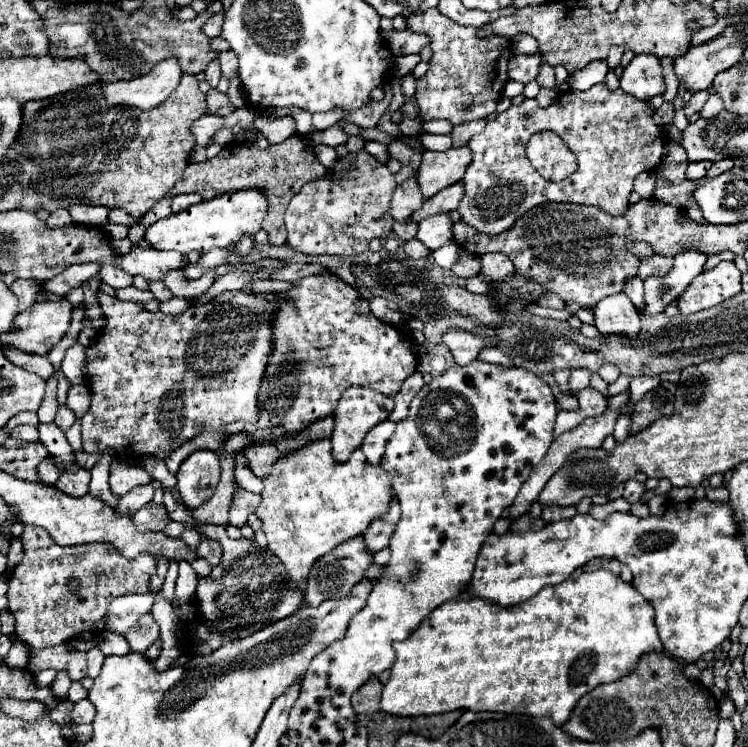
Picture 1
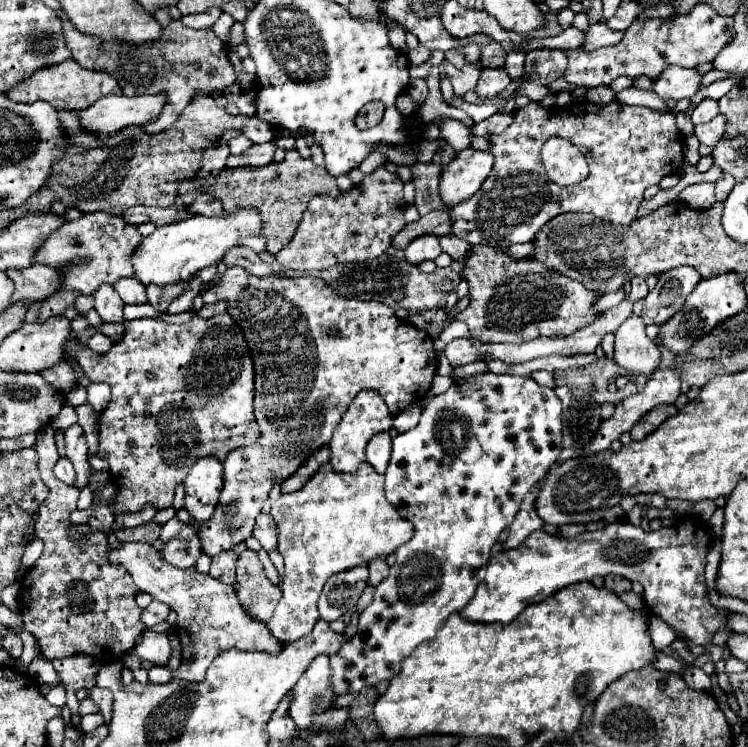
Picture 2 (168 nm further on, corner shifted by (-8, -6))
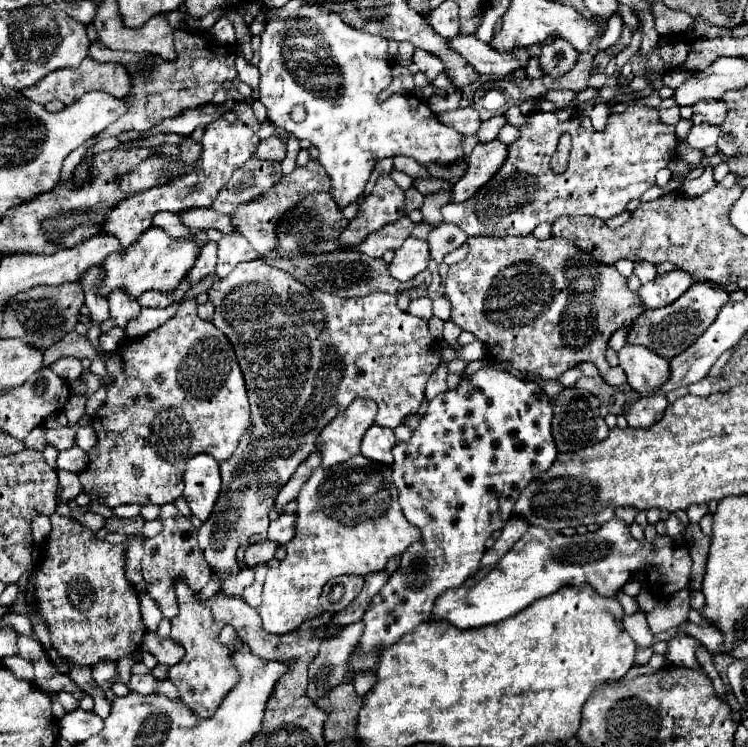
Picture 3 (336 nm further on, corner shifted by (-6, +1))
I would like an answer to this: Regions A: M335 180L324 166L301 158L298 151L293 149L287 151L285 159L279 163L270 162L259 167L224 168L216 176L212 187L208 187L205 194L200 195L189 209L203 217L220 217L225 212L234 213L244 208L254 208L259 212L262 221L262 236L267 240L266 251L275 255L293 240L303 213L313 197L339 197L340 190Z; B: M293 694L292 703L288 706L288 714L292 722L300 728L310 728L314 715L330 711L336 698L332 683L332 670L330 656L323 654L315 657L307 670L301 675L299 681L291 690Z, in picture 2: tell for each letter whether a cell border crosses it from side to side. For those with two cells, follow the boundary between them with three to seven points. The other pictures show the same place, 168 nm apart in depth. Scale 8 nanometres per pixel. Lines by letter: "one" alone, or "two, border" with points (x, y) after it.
A: two, border (206, 191), (219, 200), (225, 211)
B: one

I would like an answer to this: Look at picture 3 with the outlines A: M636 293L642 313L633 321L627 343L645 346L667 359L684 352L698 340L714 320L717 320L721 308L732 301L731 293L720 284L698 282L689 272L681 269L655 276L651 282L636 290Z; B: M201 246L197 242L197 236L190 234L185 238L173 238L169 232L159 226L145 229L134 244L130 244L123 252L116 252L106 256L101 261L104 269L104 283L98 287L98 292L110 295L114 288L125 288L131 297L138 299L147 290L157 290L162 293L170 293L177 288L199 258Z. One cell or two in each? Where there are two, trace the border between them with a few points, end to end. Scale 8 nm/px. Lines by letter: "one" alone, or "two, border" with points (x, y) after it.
A: two, border (696, 281), (675, 301), (655, 310), (642, 313)
B: one

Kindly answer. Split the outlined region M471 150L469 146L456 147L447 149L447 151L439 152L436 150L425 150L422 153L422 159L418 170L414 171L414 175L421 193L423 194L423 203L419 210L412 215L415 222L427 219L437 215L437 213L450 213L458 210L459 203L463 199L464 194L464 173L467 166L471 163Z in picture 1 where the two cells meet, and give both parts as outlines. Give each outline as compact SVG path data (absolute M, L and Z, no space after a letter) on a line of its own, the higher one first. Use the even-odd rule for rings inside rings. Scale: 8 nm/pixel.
M452 146L443 152L425 150L418 170L414 171L423 198L429 199L446 187L462 181L471 158L469 146Z
M457 181L454 185L446 187L436 195L429 197L429 199L424 199L419 210L412 215L412 220L419 222L427 219L427 217L437 215L437 213L450 213L453 210L458 210L463 194L464 181Z

